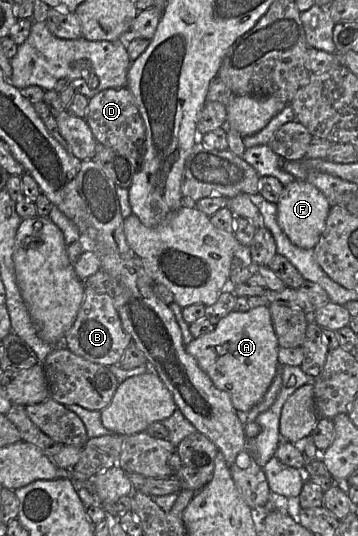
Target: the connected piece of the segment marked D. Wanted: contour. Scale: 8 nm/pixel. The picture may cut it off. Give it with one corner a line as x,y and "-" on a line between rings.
127,87
105,89
91,97
85,120
98,143
131,156
140,166
145,149
145,125

